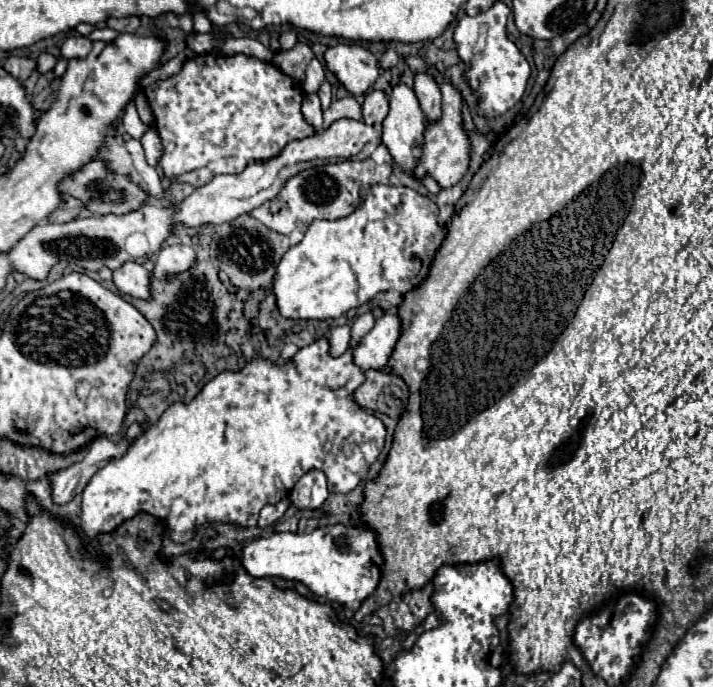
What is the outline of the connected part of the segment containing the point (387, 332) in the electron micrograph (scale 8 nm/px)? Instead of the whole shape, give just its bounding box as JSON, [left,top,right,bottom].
[353,314,399,370]

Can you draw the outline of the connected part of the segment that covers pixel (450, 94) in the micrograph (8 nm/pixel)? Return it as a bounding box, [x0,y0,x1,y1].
[413,80,471,188]

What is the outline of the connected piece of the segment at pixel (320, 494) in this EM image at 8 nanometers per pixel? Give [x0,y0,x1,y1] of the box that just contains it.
[289,470,327,510]

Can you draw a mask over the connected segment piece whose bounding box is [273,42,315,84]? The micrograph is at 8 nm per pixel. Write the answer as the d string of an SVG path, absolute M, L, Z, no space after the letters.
M297 42L295 48L285 50L285 52L277 52L273 58L273 64L277 64L277 68L281 68L285 74L293 76L293 80L297 80L297 84L301 84L305 78L305 68L313 60L313 56L315 54L309 44Z

